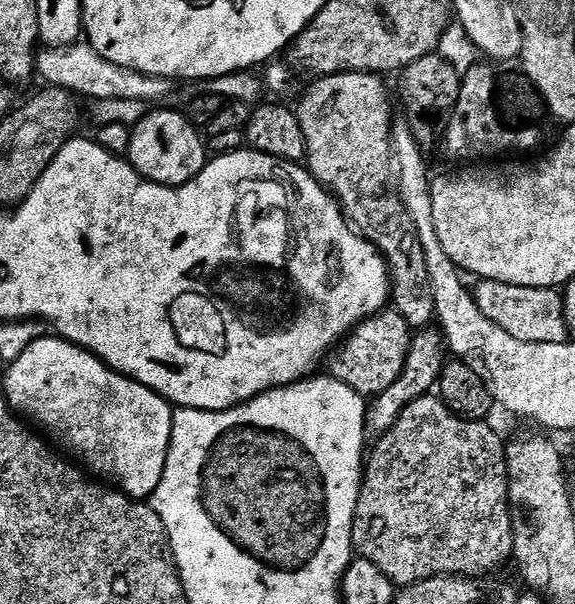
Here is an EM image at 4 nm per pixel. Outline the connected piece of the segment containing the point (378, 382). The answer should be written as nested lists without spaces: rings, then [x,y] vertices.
[[[385,308],[379,314],[365,318],[353,326],[351,334],[339,343],[338,349],[330,358],[331,377],[365,396],[386,392],[386,388],[390,388],[390,384],[394,384],[404,370],[413,337],[408,321],[395,308]]]

